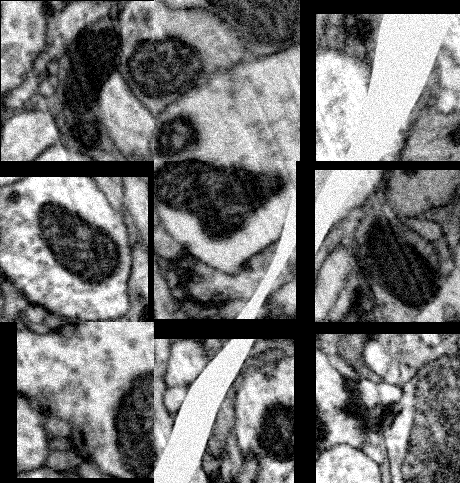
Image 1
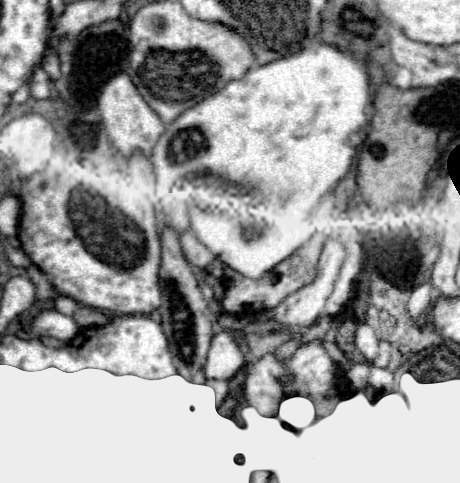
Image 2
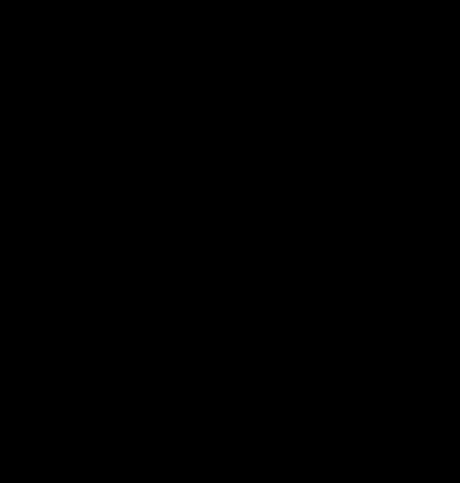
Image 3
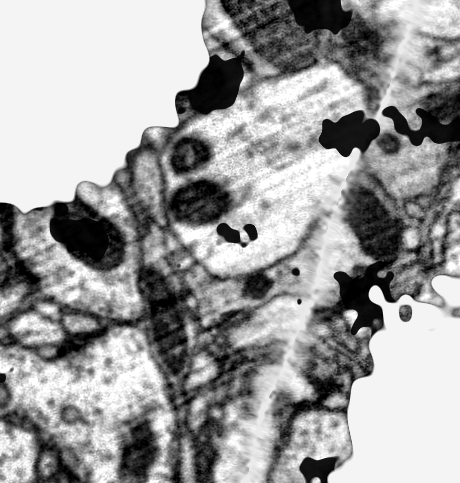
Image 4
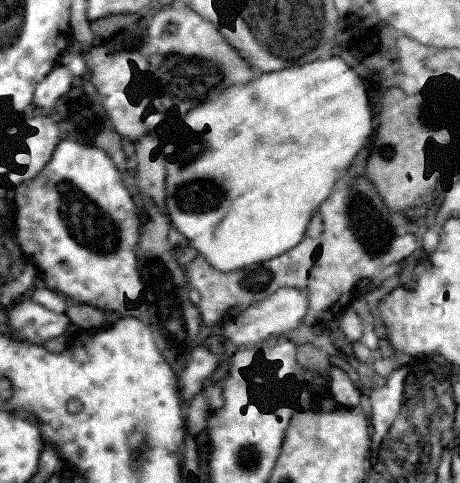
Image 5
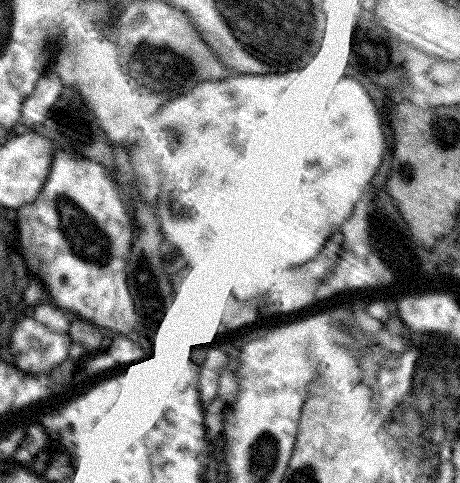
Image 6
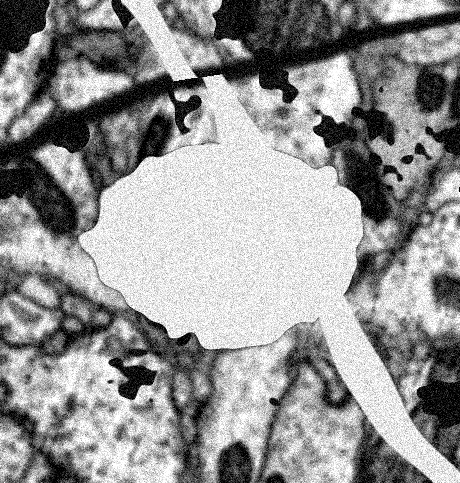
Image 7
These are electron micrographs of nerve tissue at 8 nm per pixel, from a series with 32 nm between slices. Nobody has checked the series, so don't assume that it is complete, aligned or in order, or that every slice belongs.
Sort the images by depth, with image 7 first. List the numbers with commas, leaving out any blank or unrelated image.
7, 6, 5, 4, 2, 1

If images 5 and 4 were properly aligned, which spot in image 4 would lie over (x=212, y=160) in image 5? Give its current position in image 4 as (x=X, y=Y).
(x=209, y=168)

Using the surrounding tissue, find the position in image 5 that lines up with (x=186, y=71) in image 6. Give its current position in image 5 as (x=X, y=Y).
(x=212, y=79)

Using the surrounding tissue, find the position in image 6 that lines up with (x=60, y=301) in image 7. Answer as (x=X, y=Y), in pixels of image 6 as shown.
(x=70, y=325)

